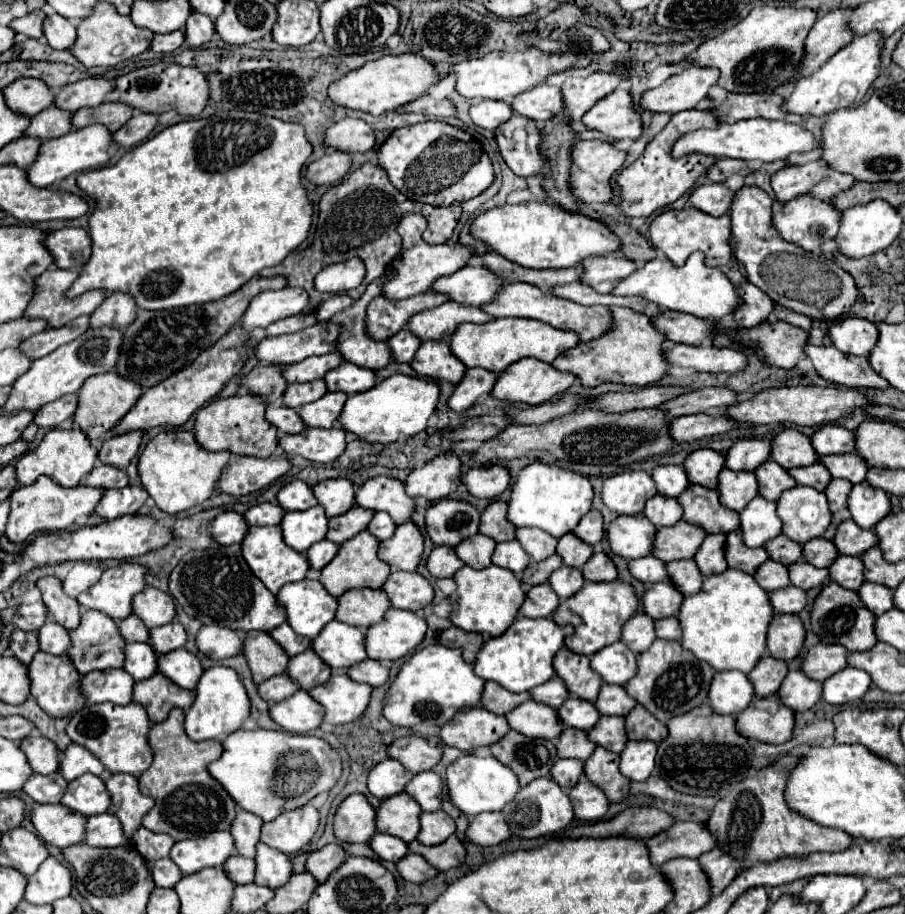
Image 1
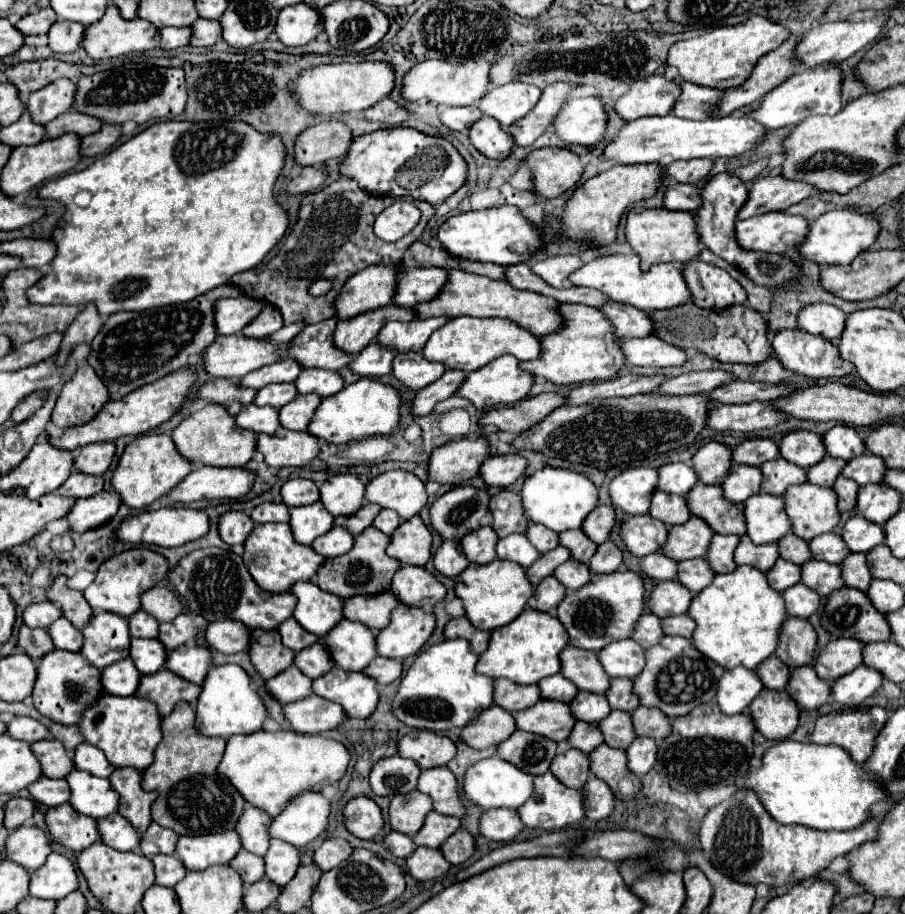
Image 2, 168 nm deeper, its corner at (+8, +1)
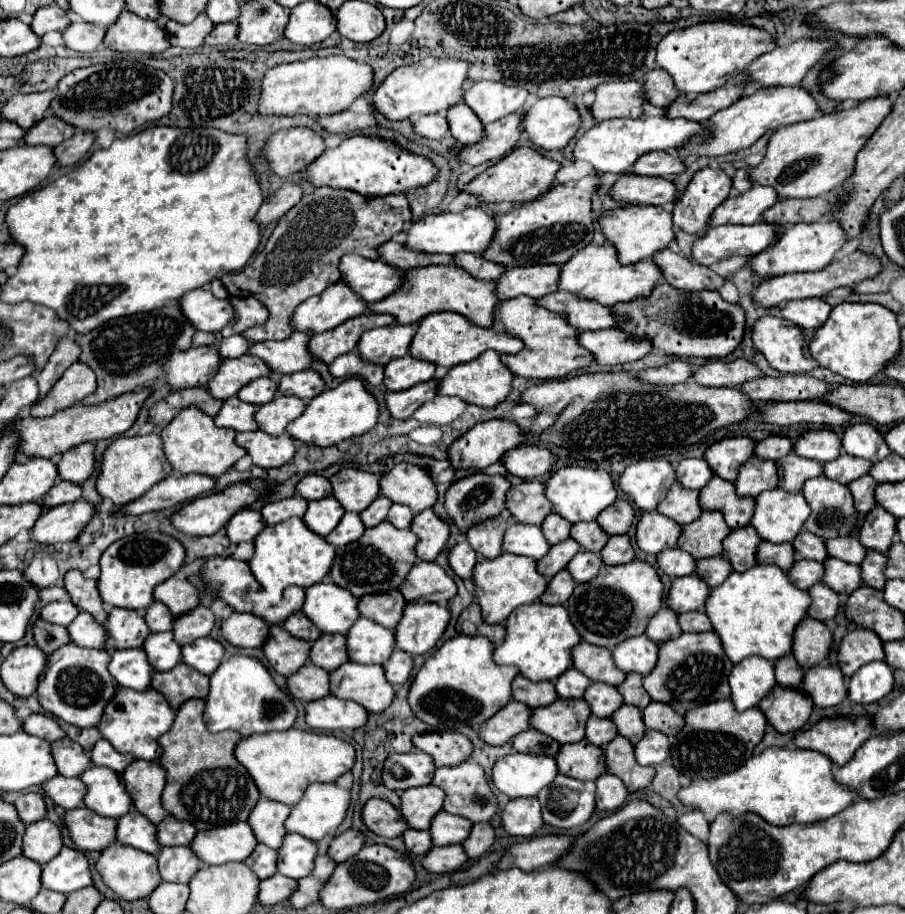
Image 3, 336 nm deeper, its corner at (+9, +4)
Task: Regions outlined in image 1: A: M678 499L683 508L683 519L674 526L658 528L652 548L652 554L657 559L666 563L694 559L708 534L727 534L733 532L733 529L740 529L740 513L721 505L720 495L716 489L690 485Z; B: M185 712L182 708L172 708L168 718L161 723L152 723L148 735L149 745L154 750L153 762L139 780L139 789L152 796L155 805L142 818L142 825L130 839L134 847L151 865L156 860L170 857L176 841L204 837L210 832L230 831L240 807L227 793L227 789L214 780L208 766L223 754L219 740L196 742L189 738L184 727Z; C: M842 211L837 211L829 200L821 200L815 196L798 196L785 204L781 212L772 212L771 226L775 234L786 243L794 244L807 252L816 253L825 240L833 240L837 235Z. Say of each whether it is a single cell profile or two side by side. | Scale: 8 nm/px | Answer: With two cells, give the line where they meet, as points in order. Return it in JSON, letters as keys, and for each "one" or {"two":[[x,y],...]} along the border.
{"A":{"two":[[681,519],[700,525],[708,533]]},"B":{"two":[[142,825],[153,831],[167,833],[175,841]]},"C":"one"}

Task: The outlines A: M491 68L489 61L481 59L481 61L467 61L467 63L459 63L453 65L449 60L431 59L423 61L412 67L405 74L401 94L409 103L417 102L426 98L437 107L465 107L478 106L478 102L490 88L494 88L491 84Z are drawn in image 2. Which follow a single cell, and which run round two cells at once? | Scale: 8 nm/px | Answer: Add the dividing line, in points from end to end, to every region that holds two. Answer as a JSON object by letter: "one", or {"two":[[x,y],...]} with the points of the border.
{"A":"one"}

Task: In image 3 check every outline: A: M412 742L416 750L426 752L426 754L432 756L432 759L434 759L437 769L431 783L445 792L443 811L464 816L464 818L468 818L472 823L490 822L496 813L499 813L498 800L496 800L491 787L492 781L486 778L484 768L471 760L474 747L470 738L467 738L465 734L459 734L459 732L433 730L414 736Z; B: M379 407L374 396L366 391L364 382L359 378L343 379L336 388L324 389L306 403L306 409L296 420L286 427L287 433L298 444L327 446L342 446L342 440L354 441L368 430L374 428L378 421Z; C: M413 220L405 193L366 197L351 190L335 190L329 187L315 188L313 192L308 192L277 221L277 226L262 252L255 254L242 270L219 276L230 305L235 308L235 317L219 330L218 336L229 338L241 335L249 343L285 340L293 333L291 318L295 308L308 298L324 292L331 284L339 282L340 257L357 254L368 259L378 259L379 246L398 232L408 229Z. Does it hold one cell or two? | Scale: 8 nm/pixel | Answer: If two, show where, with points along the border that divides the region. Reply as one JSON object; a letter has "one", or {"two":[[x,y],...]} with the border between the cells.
{"A":{"two":[[470,759],[466,759],[456,765],[437,767]]},"B":"one","C":{"two":[[227,296],[255,297],[267,310],[268,317],[262,323],[252,326],[240,334]]}}

